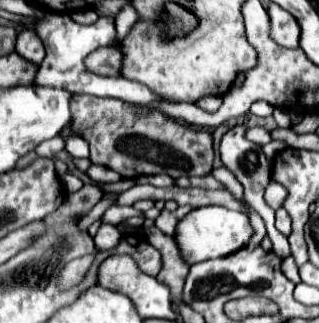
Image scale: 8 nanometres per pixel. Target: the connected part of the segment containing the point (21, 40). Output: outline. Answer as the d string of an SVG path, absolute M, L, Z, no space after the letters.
M22 30L22 32L18 34L16 52L18 52L24 60L28 60L28 62L32 62L32 64L36 64L36 66L40 66L42 60L44 60L42 40L40 40L34 32L30 32L30 30Z

